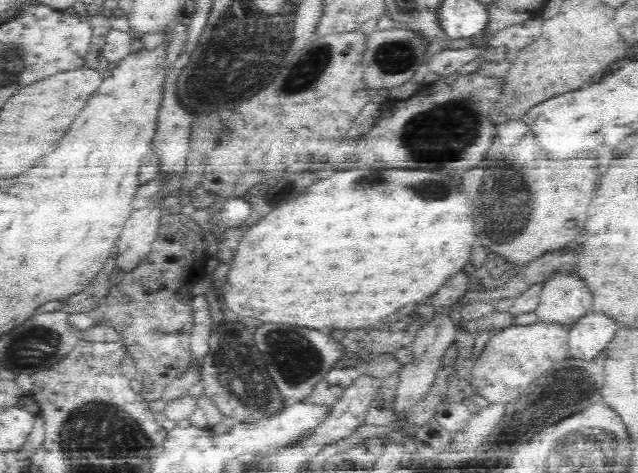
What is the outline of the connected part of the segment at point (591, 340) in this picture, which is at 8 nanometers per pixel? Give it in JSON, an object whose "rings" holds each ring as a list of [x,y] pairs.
{"rings":[[[585,312],[581,318],[572,320],[570,326],[569,357],[587,359],[599,354],[599,348],[607,346],[621,322],[609,318],[605,312]]]}

